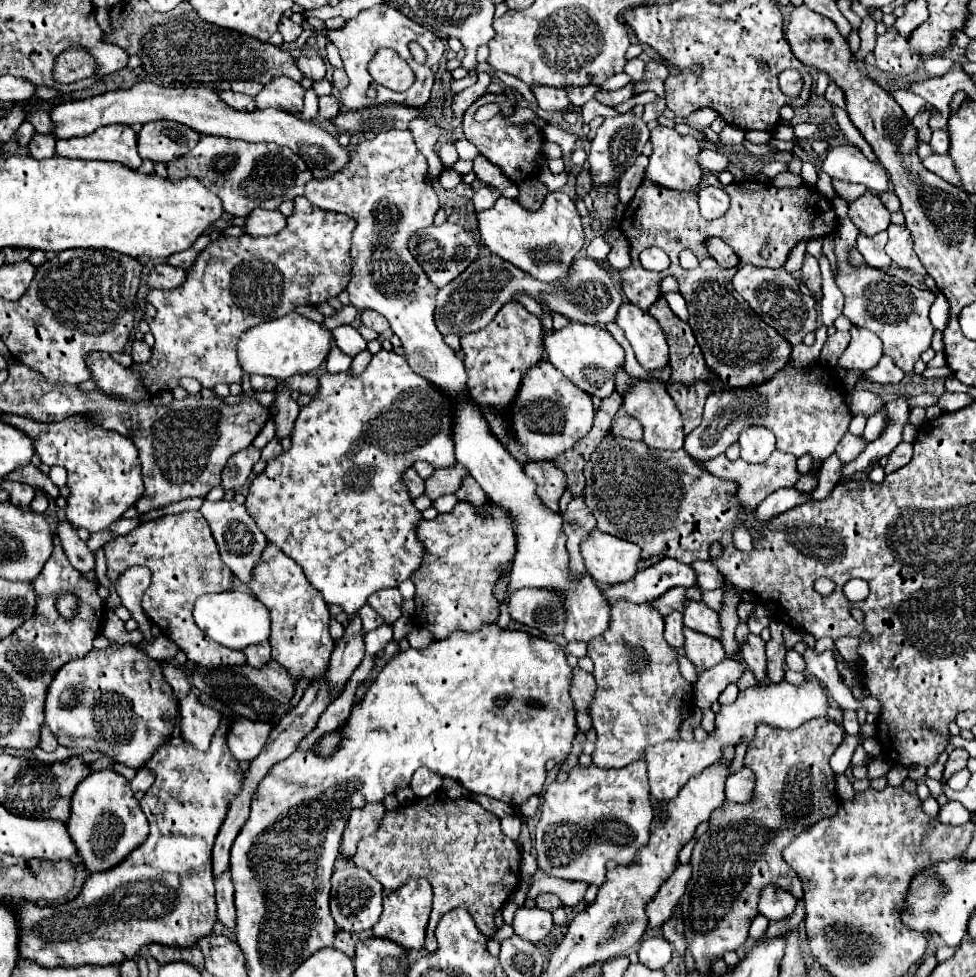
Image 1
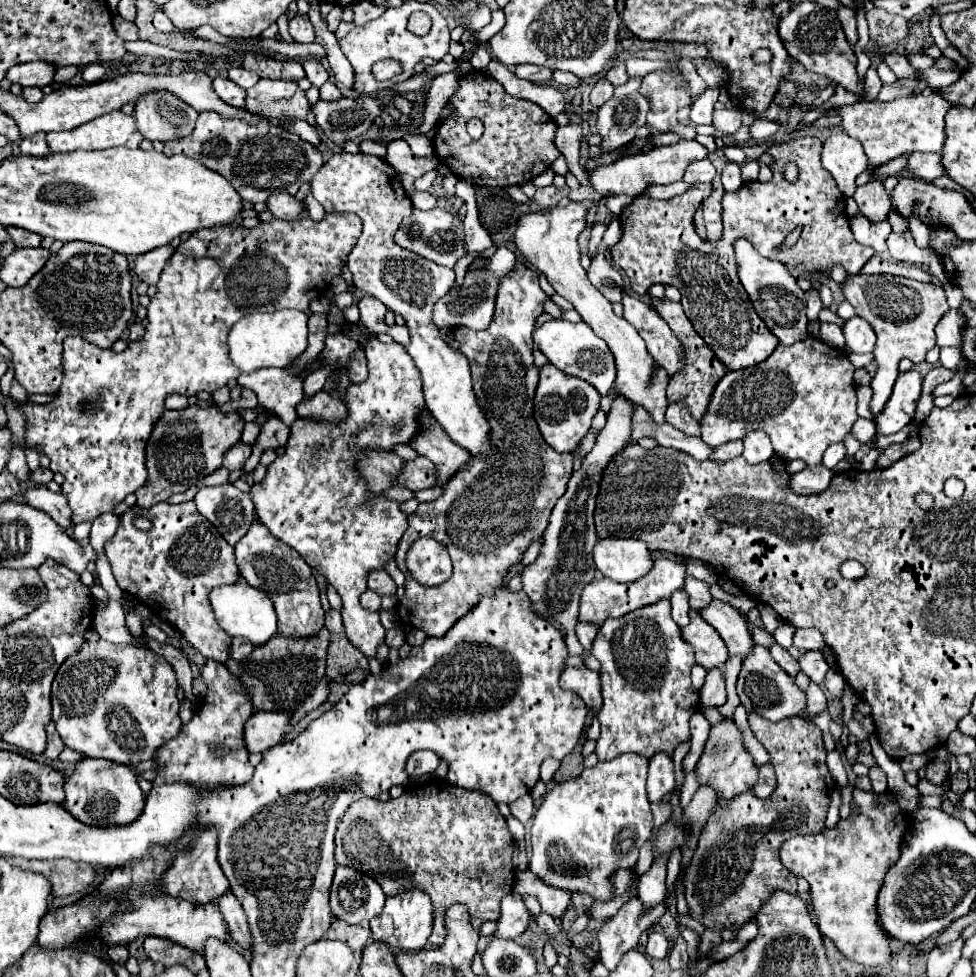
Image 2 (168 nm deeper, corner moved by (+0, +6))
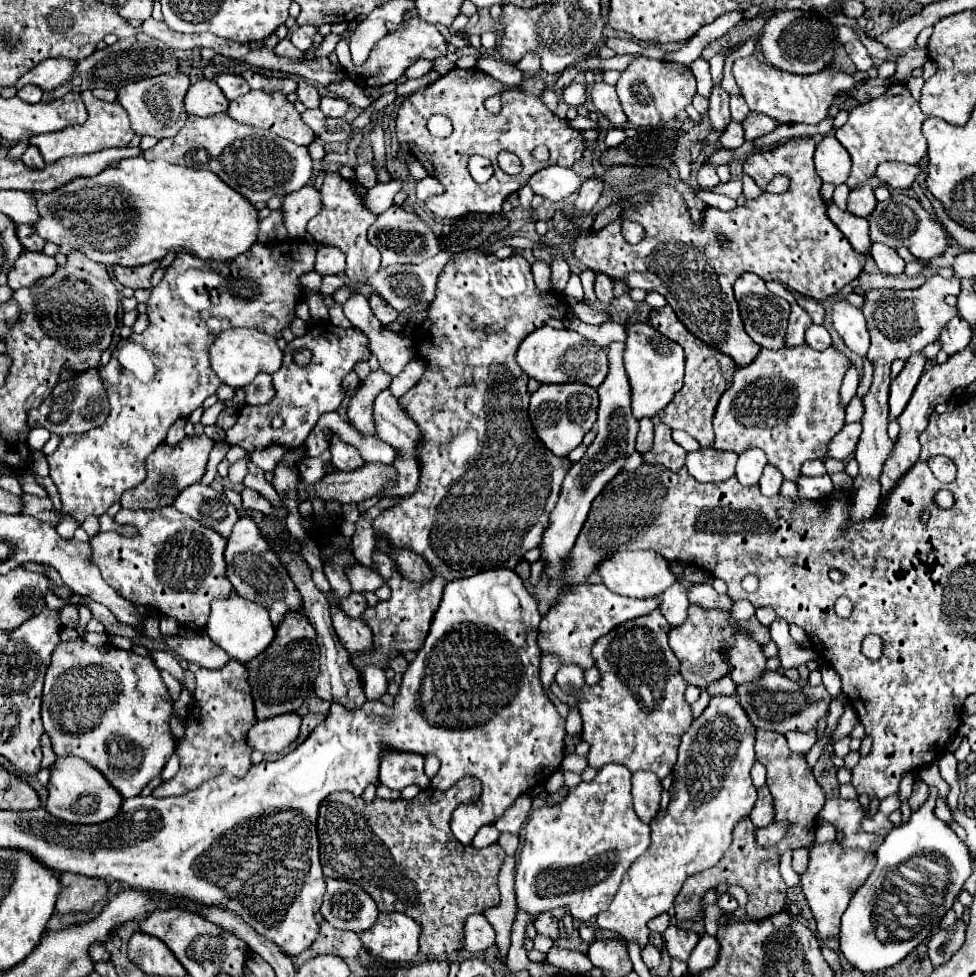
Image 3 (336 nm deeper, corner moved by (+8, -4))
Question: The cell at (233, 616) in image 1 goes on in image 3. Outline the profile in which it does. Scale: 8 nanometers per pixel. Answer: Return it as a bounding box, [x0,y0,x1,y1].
[204,596,276,662]

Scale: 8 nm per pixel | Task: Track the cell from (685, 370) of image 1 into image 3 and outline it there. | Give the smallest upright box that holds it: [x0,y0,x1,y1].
[648,306,736,448]

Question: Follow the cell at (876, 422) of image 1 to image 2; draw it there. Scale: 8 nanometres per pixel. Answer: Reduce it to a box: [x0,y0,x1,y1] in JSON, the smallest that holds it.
[852,418,874,444]

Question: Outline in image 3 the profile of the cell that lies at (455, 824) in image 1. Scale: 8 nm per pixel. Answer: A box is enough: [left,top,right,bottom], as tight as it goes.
[318,778,504,956]

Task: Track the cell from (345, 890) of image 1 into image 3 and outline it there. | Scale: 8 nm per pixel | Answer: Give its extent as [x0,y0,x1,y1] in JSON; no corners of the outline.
[322,880,378,932]

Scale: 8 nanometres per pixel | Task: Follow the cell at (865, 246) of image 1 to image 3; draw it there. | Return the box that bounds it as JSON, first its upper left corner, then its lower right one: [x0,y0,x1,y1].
[828,202,870,254]

